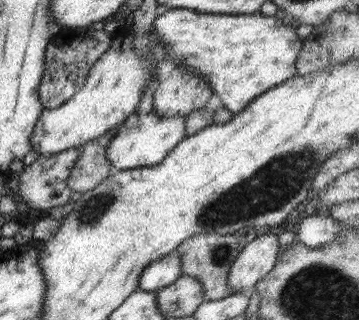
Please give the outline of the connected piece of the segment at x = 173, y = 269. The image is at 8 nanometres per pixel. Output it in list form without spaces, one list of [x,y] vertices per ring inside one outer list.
[[[176,251],[145,267],[139,279],[139,289],[153,293],[173,284],[182,274],[181,259]]]

